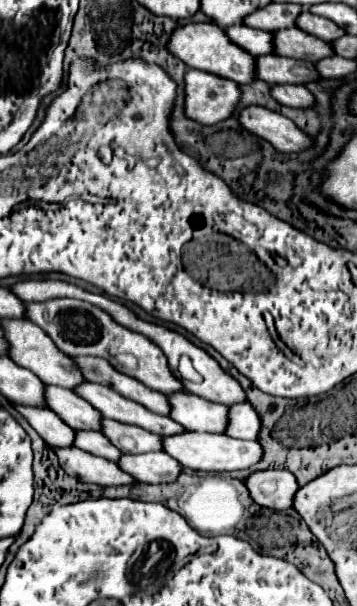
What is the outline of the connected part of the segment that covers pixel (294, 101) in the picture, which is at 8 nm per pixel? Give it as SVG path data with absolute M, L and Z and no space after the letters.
M274 85L272 87L272 97L294 109L314 109L316 107L316 97L302 85Z

